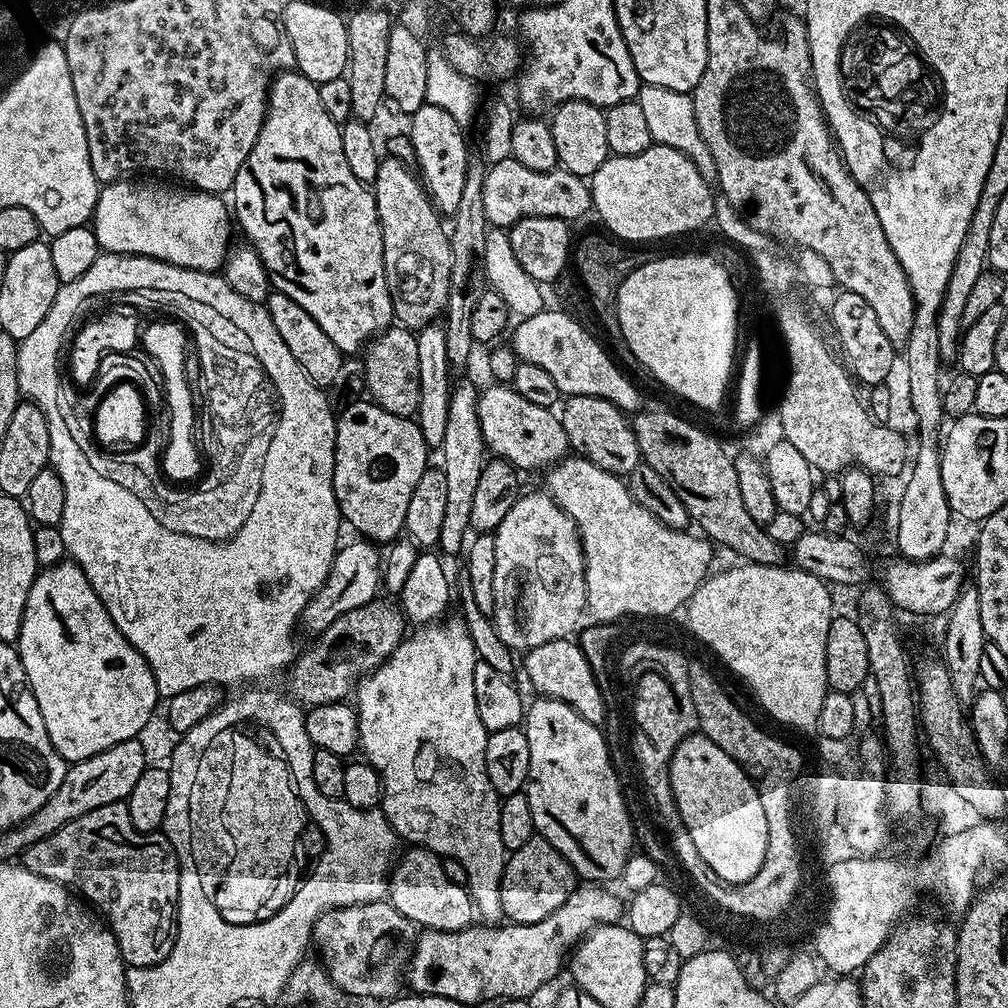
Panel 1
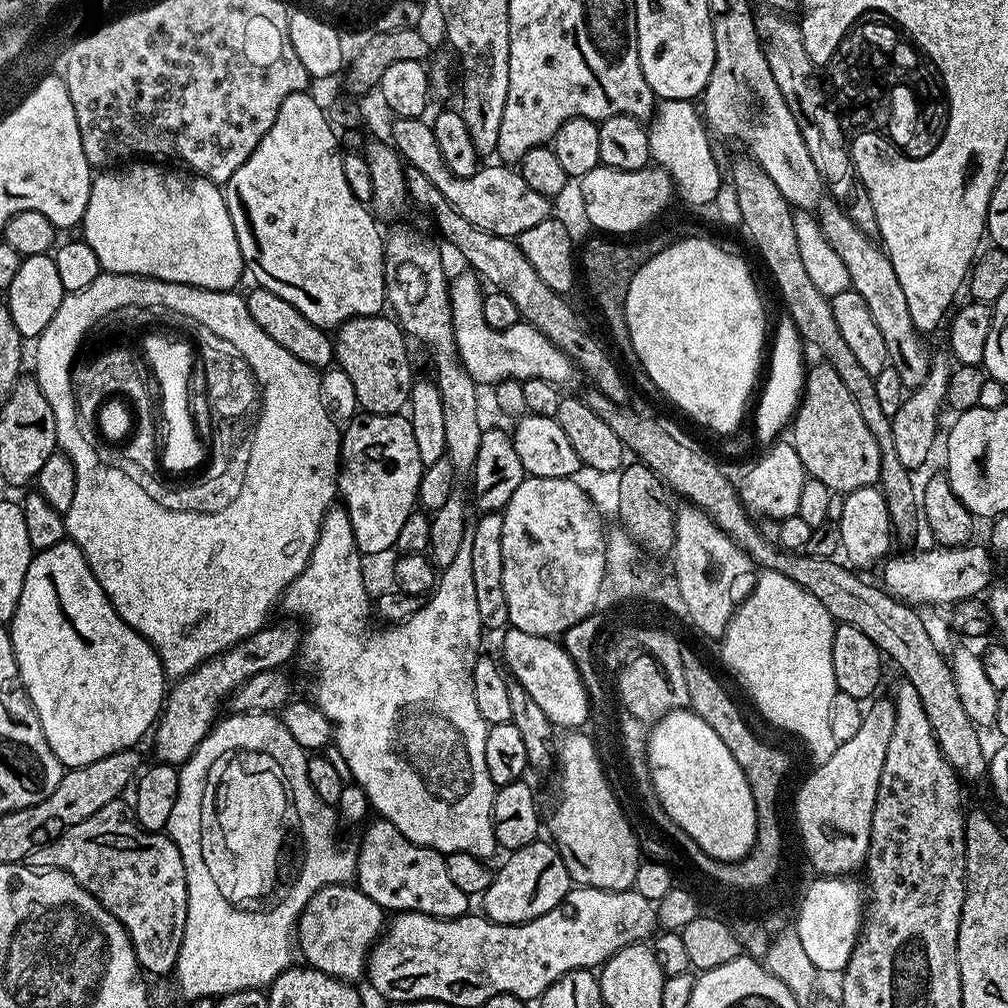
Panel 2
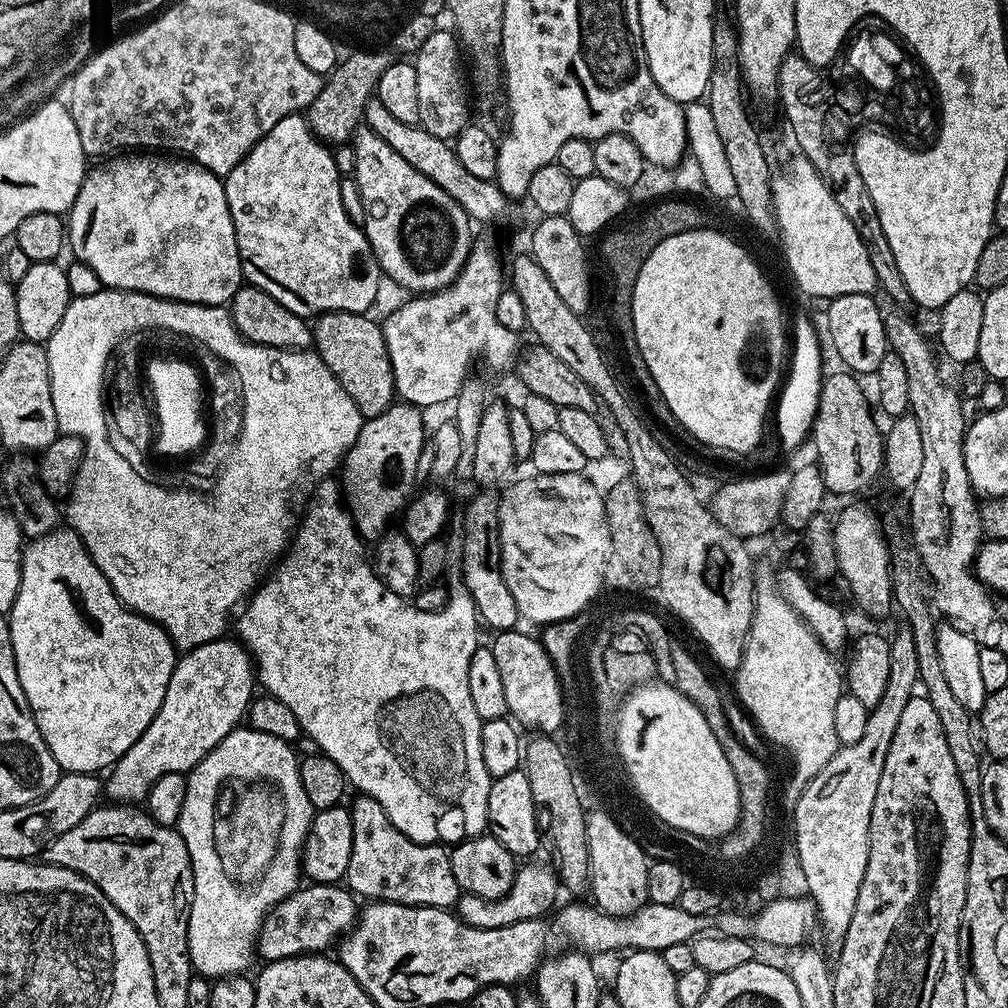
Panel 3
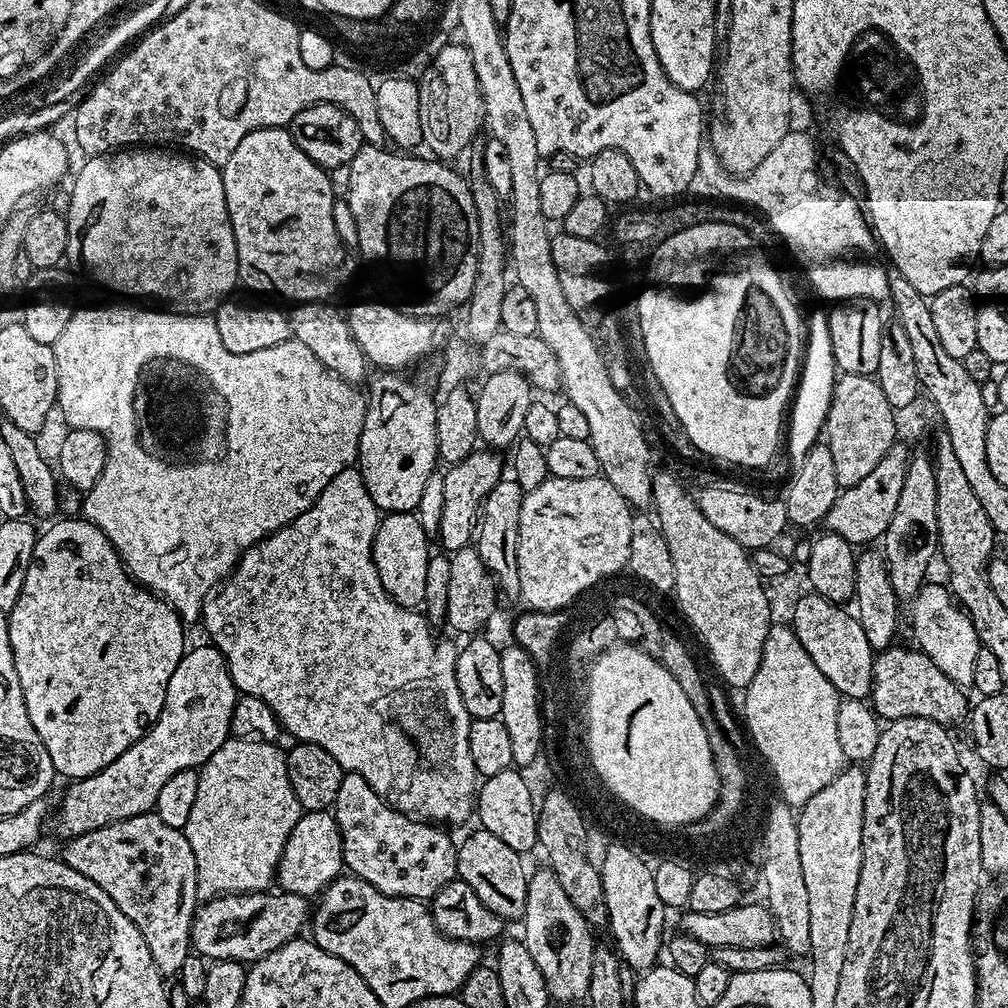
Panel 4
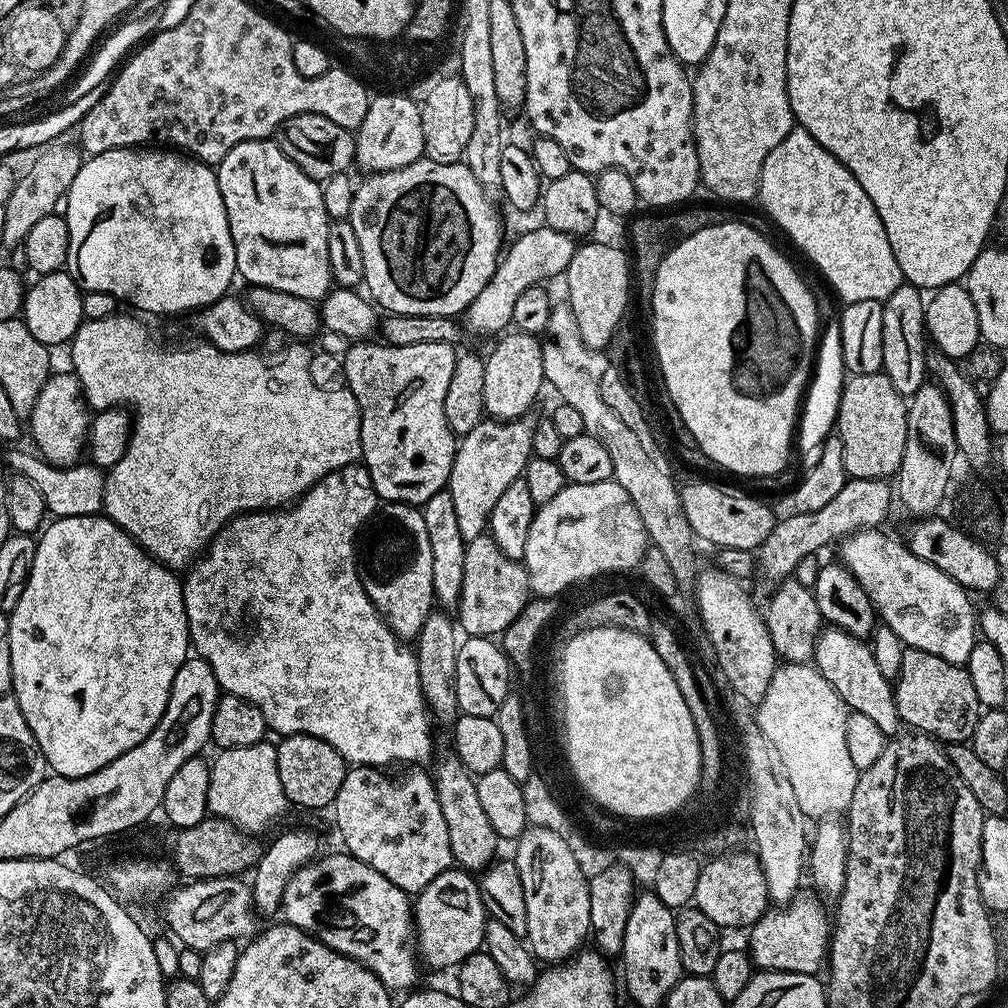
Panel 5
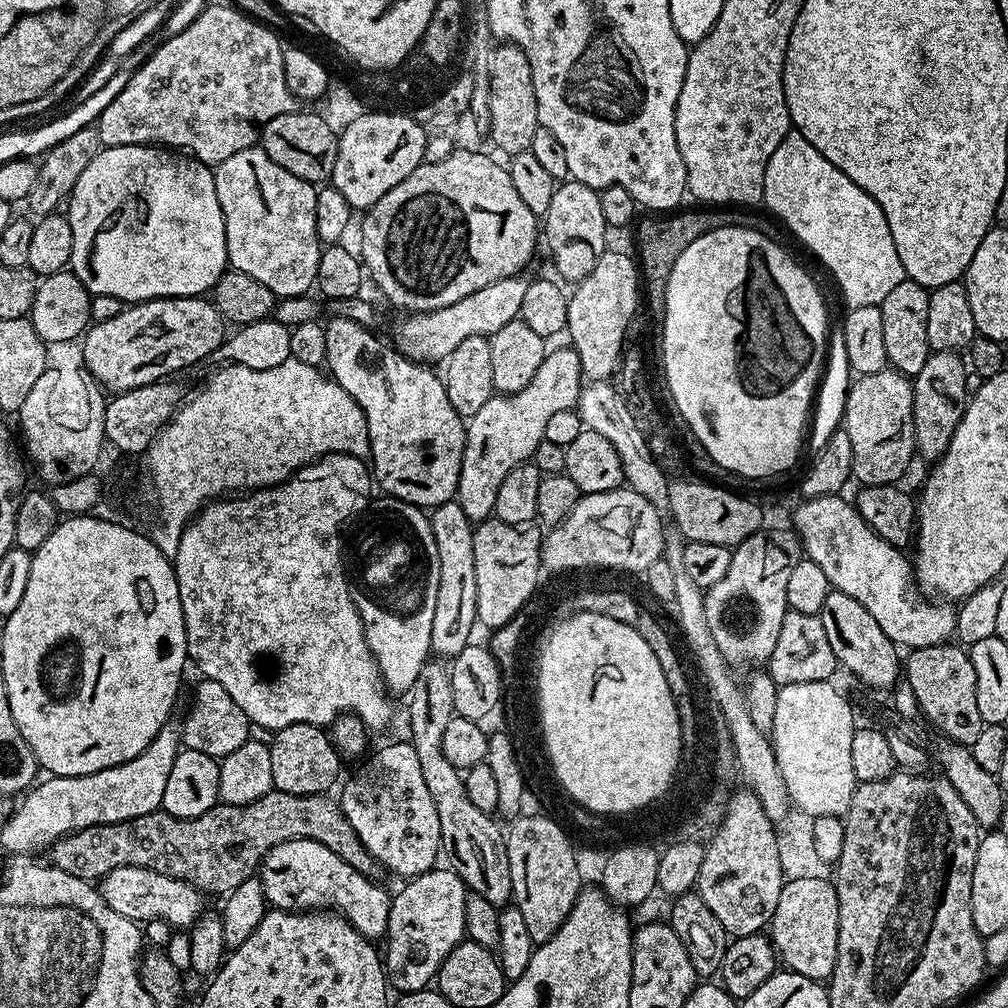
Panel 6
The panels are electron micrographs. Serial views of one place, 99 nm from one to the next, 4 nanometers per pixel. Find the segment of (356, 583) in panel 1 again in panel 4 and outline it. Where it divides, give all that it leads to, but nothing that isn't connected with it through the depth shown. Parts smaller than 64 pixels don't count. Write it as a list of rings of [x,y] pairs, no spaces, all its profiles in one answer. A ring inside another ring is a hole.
[[[203,643],[197,648],[189,647],[178,666],[174,666],[174,674],[170,674],[170,686],[166,686],[166,702],[160,716],[148,727],[144,736],[138,738],[138,742],[134,742],[118,758],[114,758],[110,766],[69,783],[68,793],[65,794],[64,801],[60,804],[60,813],[56,816],[64,838],[81,836],[90,830],[98,830],[102,826],[110,826],[114,822],[153,811],[162,786],[166,786],[166,782],[170,782],[174,774],[187,768],[199,769],[210,758],[210,754],[214,754],[214,750],[221,748],[224,741],[229,739],[238,693],[222,654],[211,643]]]

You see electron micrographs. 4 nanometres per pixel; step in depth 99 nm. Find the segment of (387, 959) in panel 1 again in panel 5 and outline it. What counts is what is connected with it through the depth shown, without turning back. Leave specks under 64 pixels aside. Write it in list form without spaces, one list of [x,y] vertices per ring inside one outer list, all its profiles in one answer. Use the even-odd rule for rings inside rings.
[[[216,876],[213,880],[193,879],[185,883],[188,884],[185,888],[173,887],[162,900],[167,931],[183,947],[193,948],[201,954],[223,940],[239,941],[240,936],[251,937],[257,931],[258,916],[252,907],[251,887],[242,881],[234,876]]]

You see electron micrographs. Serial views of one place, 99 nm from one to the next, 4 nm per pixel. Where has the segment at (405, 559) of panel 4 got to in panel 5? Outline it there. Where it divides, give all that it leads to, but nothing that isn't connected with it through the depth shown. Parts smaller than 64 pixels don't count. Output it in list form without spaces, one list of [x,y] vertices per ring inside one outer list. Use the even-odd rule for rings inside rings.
[[[390,503],[390,511],[392,511],[392,516],[400,516],[400,520],[404,520],[404,524],[408,524],[408,528],[412,528],[412,536],[416,536],[416,560],[412,560],[412,568],[408,568],[408,572],[396,576],[396,580],[392,580],[392,584],[388,584],[384,588],[372,588],[372,593],[368,597],[372,599],[372,604],[397,637],[401,641],[412,642],[416,640],[422,630],[428,613],[434,608],[432,593],[434,558],[431,554],[430,537],[426,532],[426,523],[423,522],[421,509],[411,504]]]

